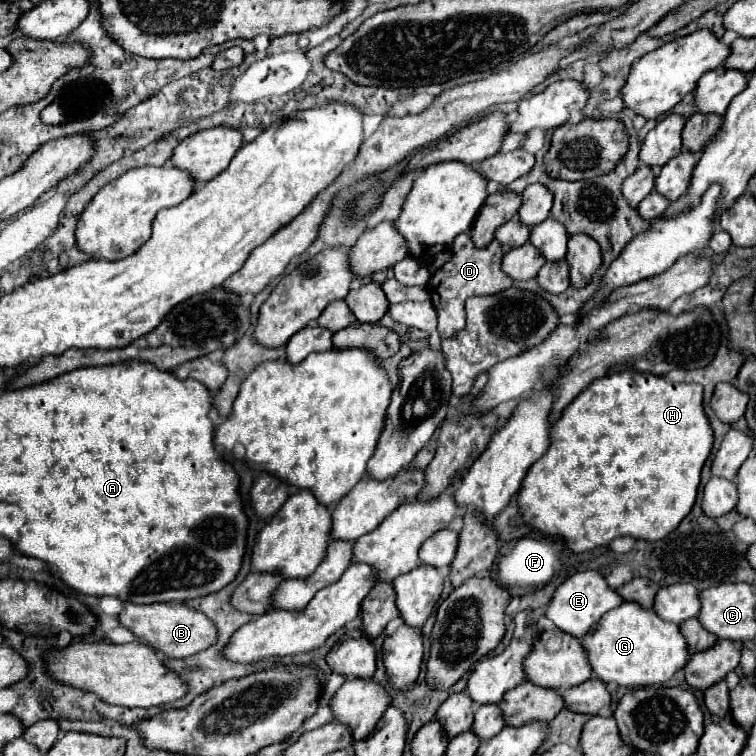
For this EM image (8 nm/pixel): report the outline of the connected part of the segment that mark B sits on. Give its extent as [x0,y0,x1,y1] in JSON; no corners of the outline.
[120,603,216,659]

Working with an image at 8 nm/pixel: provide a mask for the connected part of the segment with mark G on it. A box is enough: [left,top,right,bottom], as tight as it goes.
[582,601,690,687]

